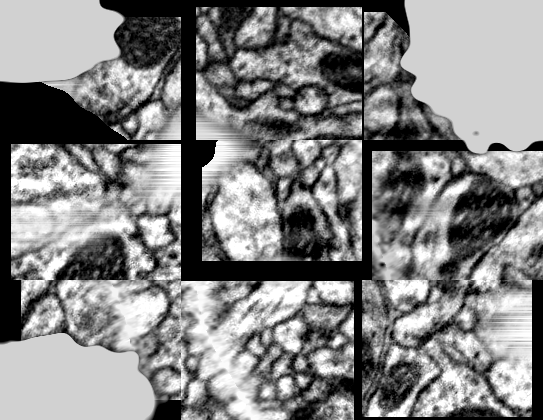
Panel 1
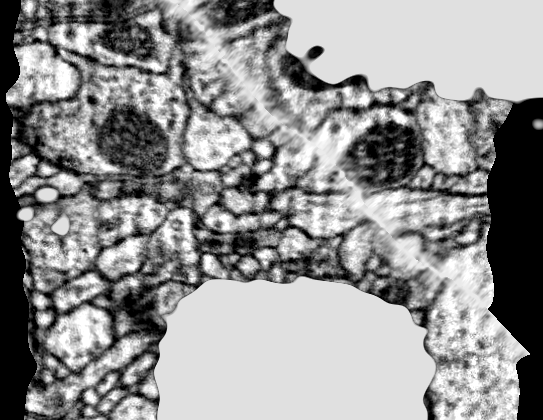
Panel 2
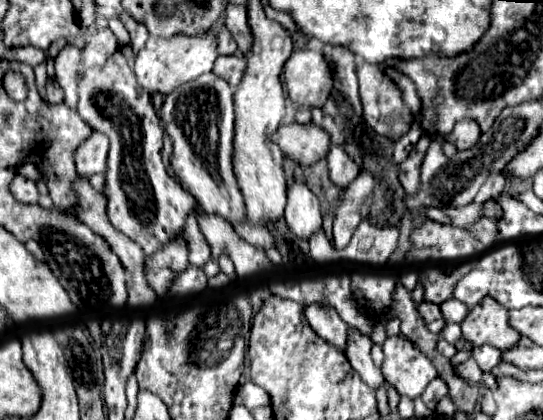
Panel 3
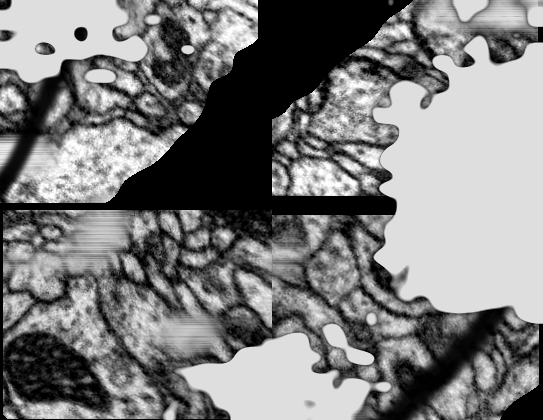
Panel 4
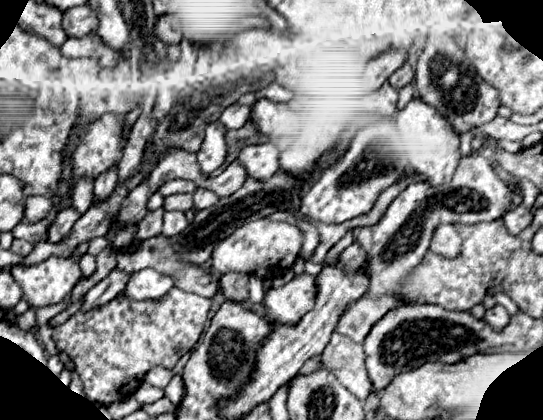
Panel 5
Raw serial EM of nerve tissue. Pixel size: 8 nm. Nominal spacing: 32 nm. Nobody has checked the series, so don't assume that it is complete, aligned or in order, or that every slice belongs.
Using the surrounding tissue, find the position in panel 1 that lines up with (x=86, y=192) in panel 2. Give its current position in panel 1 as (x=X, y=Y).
(x=171, y=102)

